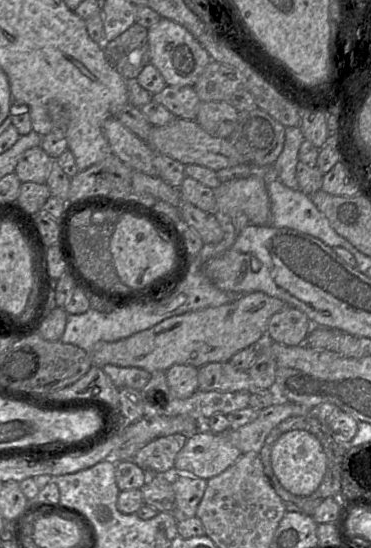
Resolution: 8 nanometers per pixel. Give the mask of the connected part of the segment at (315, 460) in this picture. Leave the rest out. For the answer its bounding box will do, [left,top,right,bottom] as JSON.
[271,430,327,496]

